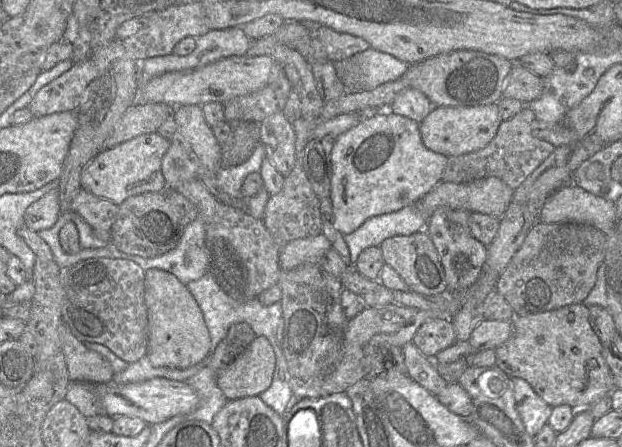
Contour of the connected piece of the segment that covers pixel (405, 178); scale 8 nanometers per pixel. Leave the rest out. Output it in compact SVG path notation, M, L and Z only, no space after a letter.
M392 112L388 115L364 117L359 125L338 137L332 149L330 199L334 211L334 227L342 235L349 234L372 217L415 205L442 182L448 160L449 157L435 153L423 144L420 123Z

